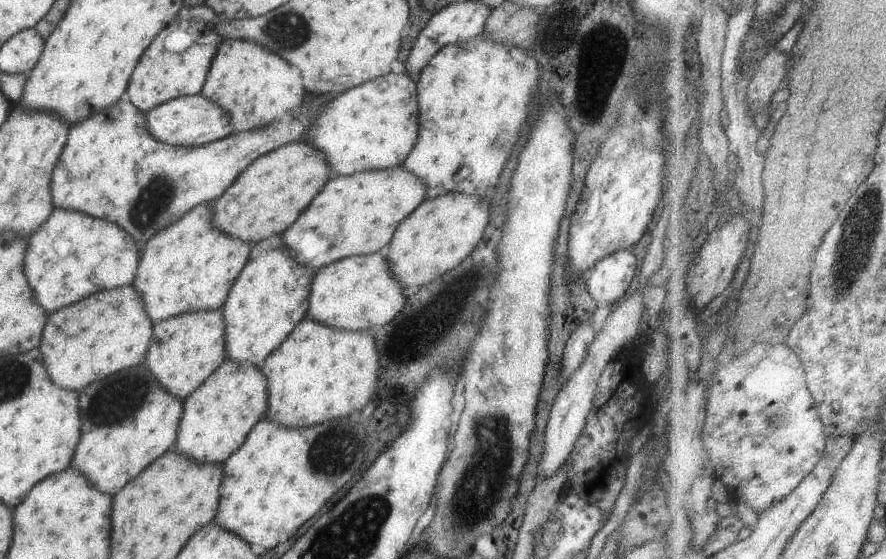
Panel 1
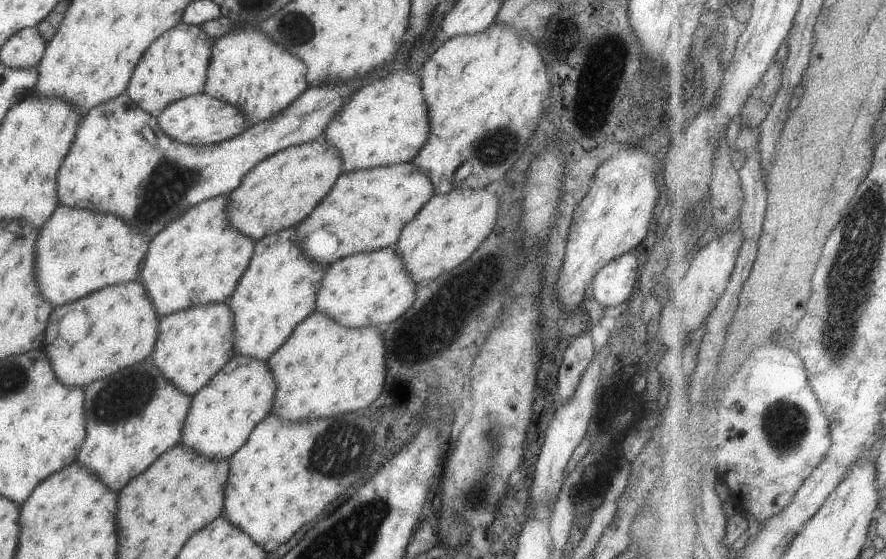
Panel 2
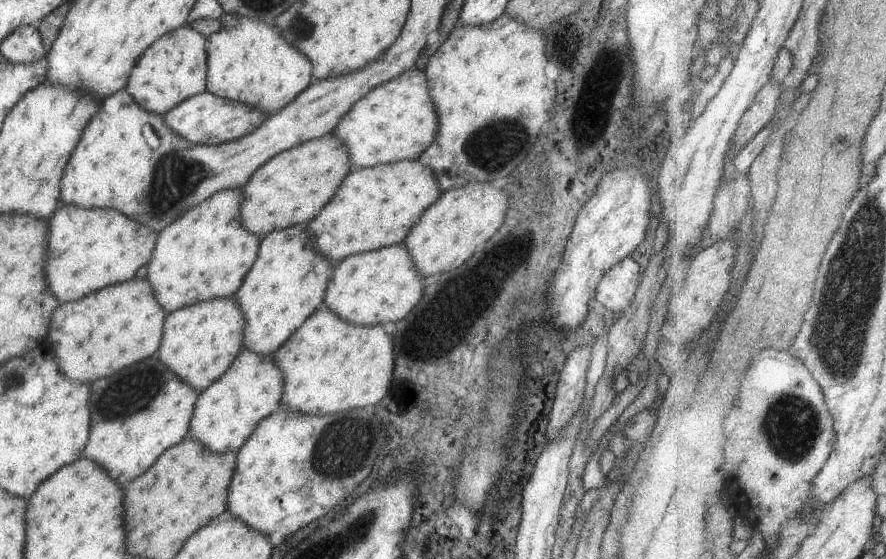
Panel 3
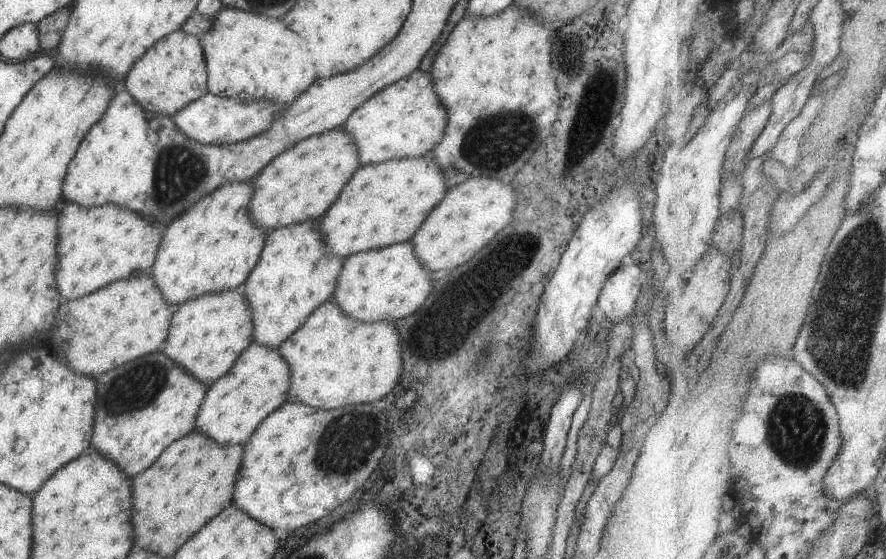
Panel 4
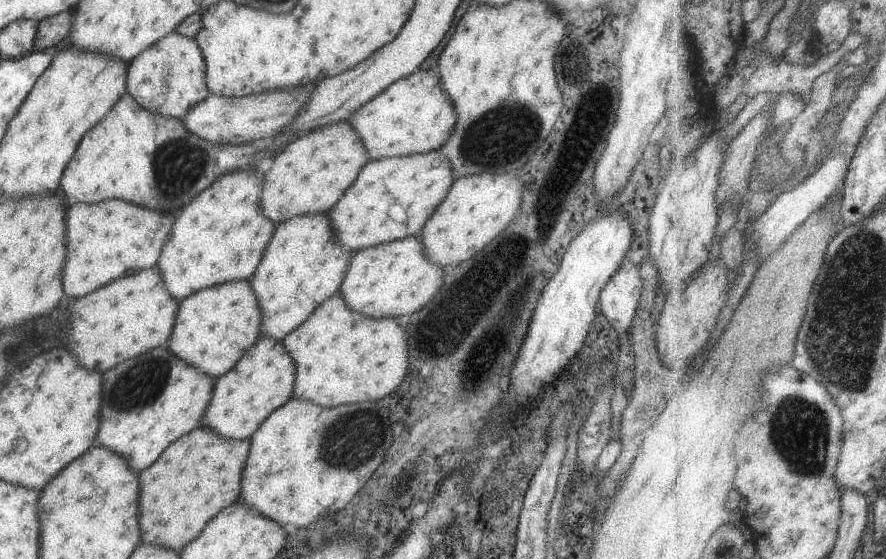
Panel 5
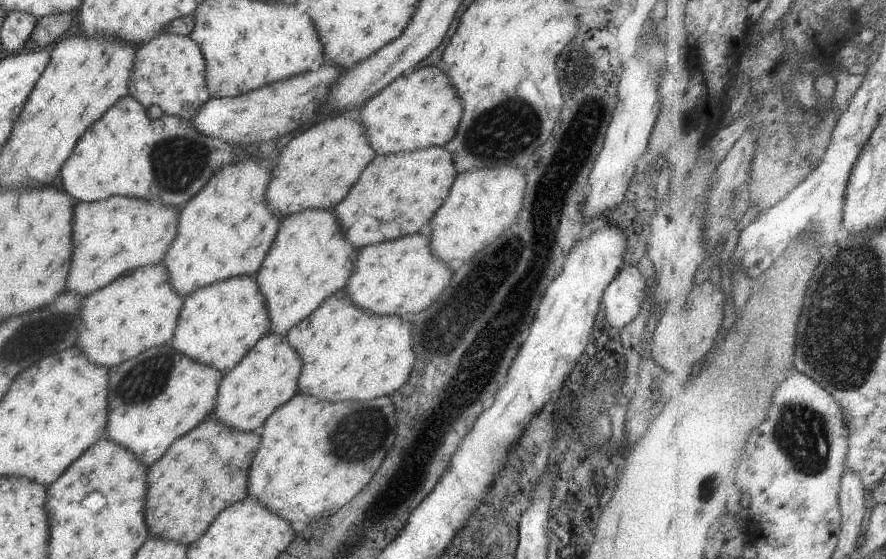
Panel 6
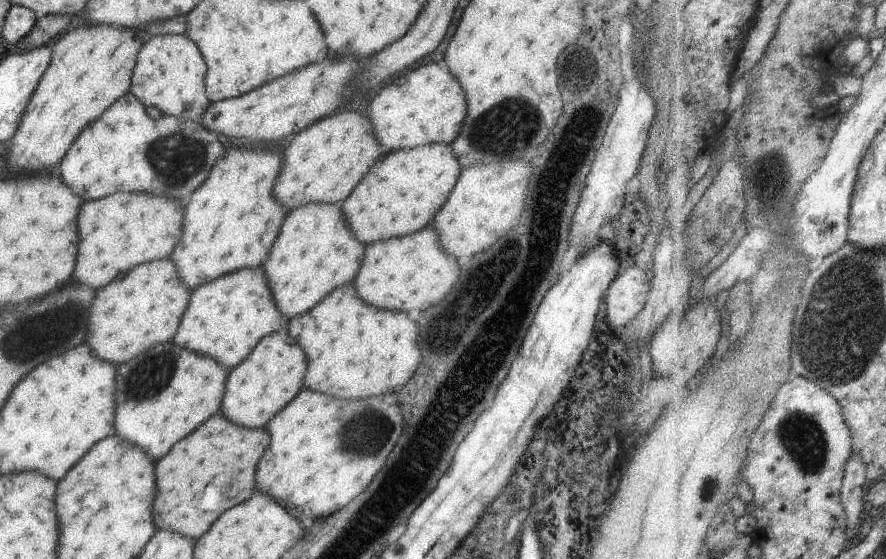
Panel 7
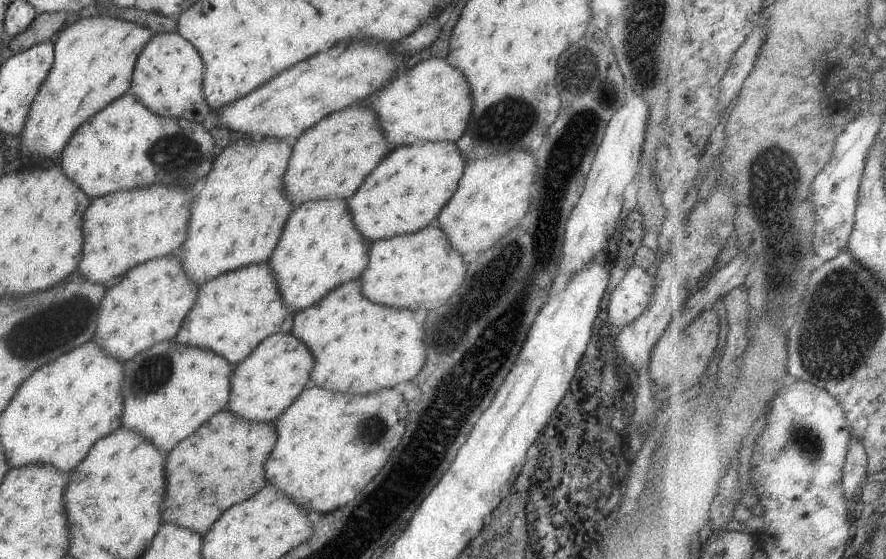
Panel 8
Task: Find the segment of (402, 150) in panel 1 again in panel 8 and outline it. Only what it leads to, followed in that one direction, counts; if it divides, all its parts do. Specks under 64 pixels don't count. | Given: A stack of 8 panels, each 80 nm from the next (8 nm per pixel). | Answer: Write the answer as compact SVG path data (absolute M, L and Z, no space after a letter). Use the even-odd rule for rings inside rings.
M433 57L423 60L411 70L402 70L398 78L385 84L373 97L373 109L389 148L419 144L427 141L445 141L455 143L466 129L472 109L470 88L463 73L447 64L445 58Z

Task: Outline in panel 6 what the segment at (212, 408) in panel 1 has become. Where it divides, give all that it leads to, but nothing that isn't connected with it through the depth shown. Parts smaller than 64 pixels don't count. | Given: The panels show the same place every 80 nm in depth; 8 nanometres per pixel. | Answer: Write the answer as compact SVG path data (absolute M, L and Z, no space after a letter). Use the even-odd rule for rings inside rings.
M265 333L231 370L224 372L215 395L213 419L219 420L223 426L239 430L239 432L258 432L263 421L277 407L280 407L298 392L296 384L301 365L300 356L288 343L285 334Z

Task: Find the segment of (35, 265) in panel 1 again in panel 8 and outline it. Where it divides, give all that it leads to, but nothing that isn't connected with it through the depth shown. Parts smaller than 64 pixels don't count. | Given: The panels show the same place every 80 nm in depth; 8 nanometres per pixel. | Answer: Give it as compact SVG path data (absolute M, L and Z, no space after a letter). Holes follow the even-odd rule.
M147 186L116 191L90 200L81 216L82 248L81 259L76 267L79 277L91 284L104 284L111 278L124 276L133 266L147 260L174 254L185 241L187 220L191 200L196 188L169 188L169 186Z

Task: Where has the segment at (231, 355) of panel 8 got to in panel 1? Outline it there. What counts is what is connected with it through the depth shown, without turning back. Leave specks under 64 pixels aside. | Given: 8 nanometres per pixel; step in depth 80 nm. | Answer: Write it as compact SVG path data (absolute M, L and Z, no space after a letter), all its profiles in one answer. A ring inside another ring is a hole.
M219 309L197 310L156 321L152 324L151 341L141 364L163 392L183 400L225 359L223 326Z

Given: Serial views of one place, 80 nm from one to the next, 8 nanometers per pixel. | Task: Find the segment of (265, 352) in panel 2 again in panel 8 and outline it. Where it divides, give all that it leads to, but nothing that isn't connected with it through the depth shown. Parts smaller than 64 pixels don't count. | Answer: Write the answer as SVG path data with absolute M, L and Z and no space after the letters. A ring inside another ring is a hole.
M343 200L307 201L297 206L287 216L275 248L266 261L267 268L275 280L281 302L296 313L319 302L333 288L357 279L367 266L369 242L365 242L355 230L347 204Z

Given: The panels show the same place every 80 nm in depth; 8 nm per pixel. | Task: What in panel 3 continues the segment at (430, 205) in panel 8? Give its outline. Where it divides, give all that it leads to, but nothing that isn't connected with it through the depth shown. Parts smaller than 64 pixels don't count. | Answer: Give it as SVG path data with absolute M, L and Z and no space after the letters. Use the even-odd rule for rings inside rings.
M417 159L382 163L359 169L351 168L350 172L341 178L341 183L335 188L335 193L327 200L327 204L315 214L311 222L305 224L305 232L309 240L319 238L321 234L329 234L333 238L333 246L339 250L327 250L327 252L331 252L331 260L339 262L351 254L369 252L391 244L400 244L407 230L411 229L411 226L417 222L417 218L423 214L423 210L426 210L431 202L435 202L439 194L441 192L435 176Z

